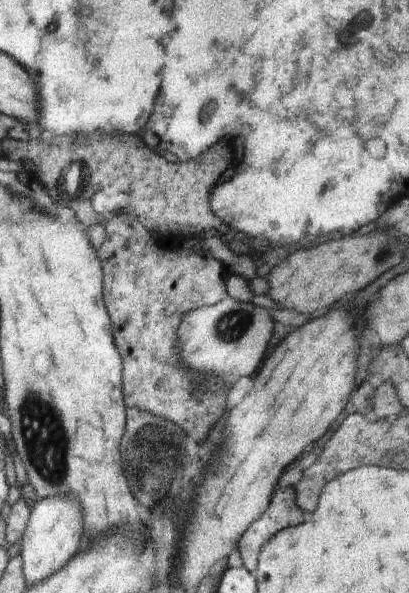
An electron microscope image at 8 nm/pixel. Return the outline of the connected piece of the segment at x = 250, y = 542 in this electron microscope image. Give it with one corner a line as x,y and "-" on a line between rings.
277,488
277,494
273,494
272,504
269,510
261,513
261,518
249,526
249,534
243,538
243,564
244,567
255,575
258,564
259,551
280,530
296,527
303,522
303,512
296,503
296,488

